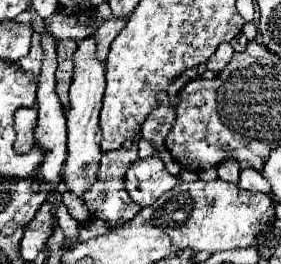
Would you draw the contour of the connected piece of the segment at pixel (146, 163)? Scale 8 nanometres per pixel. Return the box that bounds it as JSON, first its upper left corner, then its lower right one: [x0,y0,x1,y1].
[127,156,177,206]

